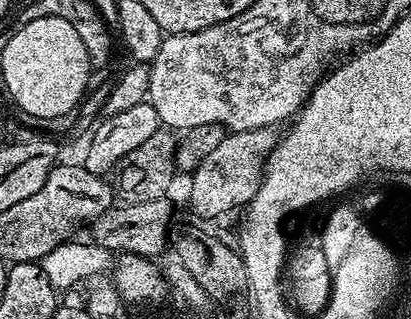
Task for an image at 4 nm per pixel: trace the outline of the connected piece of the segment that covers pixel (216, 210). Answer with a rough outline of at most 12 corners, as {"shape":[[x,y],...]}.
{"shape":[[274,127],[227,132],[190,173],[199,216],[246,209]]}

